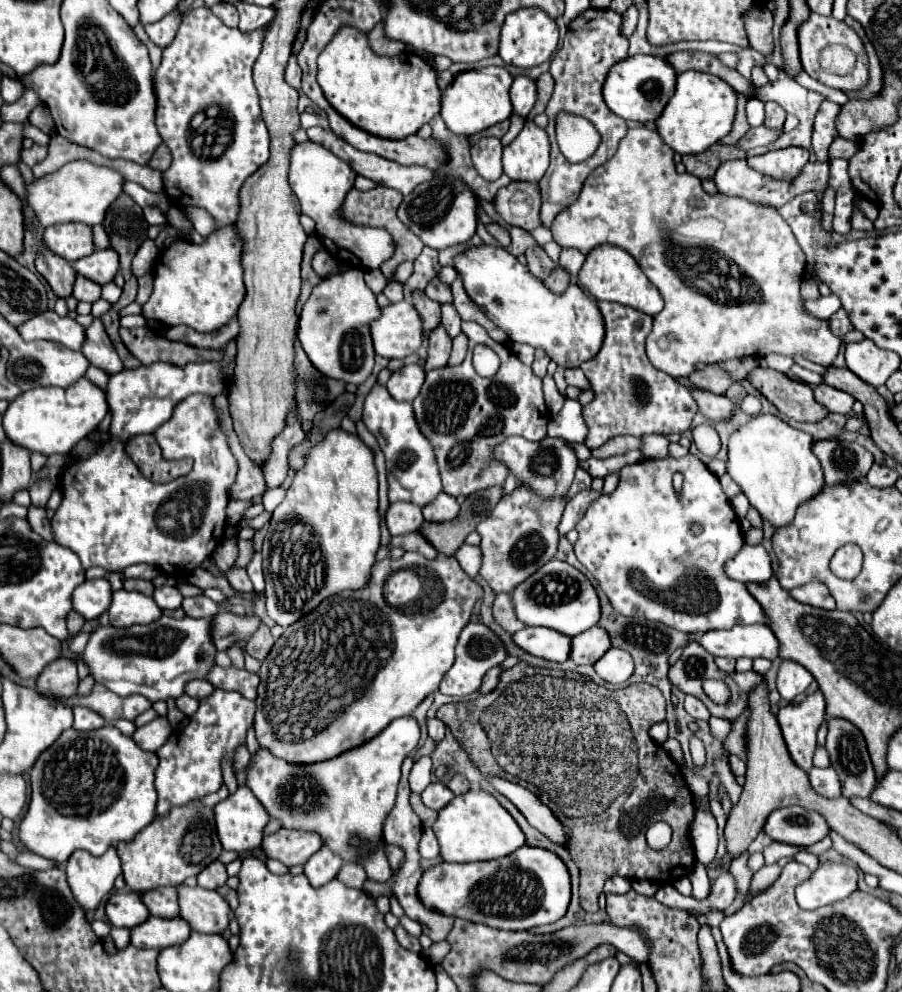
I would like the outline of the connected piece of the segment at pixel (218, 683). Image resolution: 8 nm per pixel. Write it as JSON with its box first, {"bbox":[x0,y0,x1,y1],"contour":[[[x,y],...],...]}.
{"bbox":[208,665,260,699],"contour":[[[218,665],[210,671],[208,681],[216,689],[222,689],[222,691],[238,691],[238,693],[242,693],[248,699],[256,699],[256,687],[260,683],[258,675],[248,673],[246,669],[236,669],[236,667],[222,669]]]}

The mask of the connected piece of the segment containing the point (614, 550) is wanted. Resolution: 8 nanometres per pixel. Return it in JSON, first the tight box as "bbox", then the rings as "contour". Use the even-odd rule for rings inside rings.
{"bbox":[574,455,768,633],"contour":[[[686,455],[682,459],[674,459],[674,457],[664,457],[664,459],[644,459],[644,461],[638,461],[634,465],[626,465],[622,471],[620,471],[620,481],[618,481],[618,487],[614,489],[614,493],[610,495],[600,495],[598,501],[592,501],[588,511],[584,513],[584,517],[578,521],[576,525],[576,531],[578,531],[578,541],[574,545],[574,551],[576,551],[576,557],[578,561],[594,575],[594,579],[598,581],[598,585],[602,587],[602,591],[606,593],[606,597],[610,599],[612,607],[626,615],[626,617],[646,617],[650,621],[658,621],[658,623],[664,623],[672,629],[678,629],[682,633],[704,633],[704,631],[710,631],[710,629],[730,629],[734,625],[768,625],[768,617],[766,613],[762,611],[760,603],[748,593],[746,585],[744,583],[738,583],[738,581],[732,581],[724,575],[722,567],[724,563],[734,557],[740,547],[744,545],[744,537],[742,537],[742,531],[740,531],[740,523],[738,523],[738,517],[728,501],[728,497],[724,495],[722,487],[720,487],[720,481],[714,473],[708,471],[708,467],[704,465],[704,461],[698,457],[698,455]],[[676,471],[682,471],[684,475],[684,487],[682,487],[682,495],[678,497],[674,493],[674,487],[672,487],[672,475]],[[692,523],[700,523],[704,529],[702,529],[702,535],[694,537],[690,533],[690,525]]]}

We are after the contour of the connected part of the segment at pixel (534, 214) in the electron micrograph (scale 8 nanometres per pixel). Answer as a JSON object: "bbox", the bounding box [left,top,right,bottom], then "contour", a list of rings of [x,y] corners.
{"bbox":[494,183,540,231],"contour":[[[510,183],[502,187],[494,201],[496,213],[508,223],[522,227],[526,231],[540,225],[538,211],[540,211],[540,189],[538,183]]]}

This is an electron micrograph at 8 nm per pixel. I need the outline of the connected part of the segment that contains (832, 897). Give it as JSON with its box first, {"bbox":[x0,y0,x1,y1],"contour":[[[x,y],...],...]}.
{"bbox":[796,863,858,909],"contour":[[[824,863],[812,877],[796,887],[796,901],[802,909],[818,909],[848,897],[856,889],[858,873],[844,863]]]}

